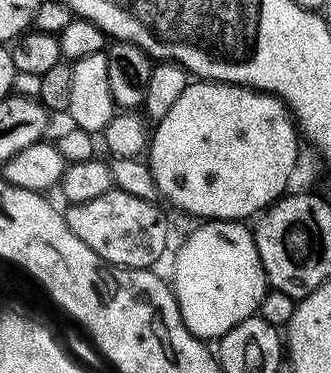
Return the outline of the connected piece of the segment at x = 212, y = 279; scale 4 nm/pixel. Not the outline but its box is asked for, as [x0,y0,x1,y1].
[172,220,268,342]

